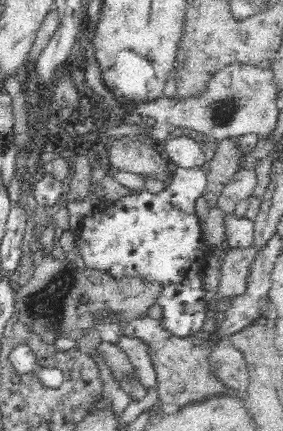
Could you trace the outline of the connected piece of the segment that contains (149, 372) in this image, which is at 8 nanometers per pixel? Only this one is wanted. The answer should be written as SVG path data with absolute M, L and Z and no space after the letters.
M120 327L121 334L119 346L129 355L136 370L136 376L140 378L140 384L149 389L157 385L156 370L149 354L148 344L140 338L125 336L123 328Z

